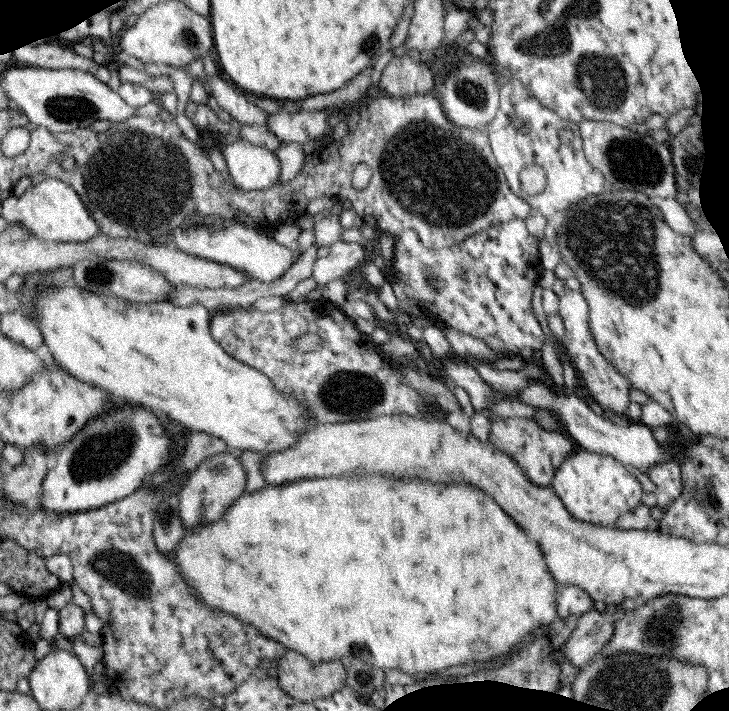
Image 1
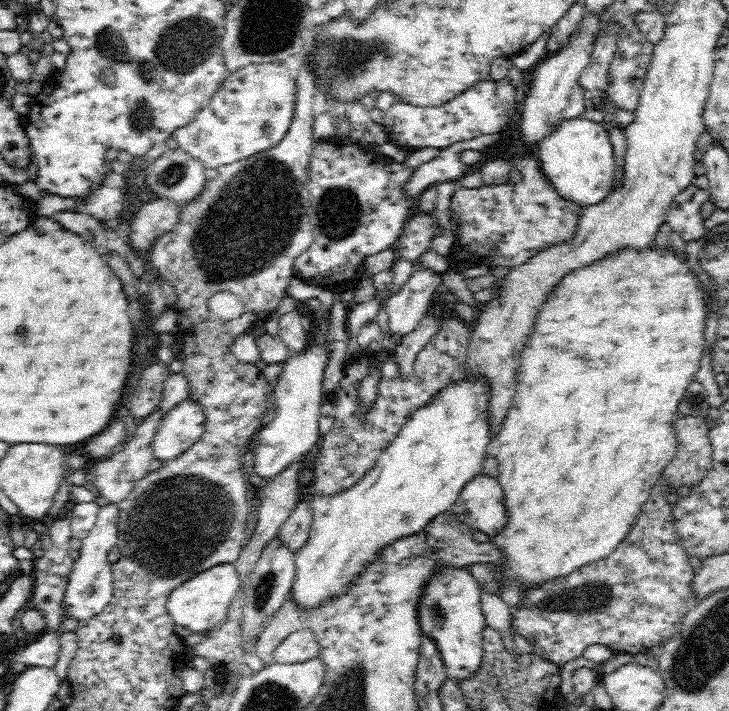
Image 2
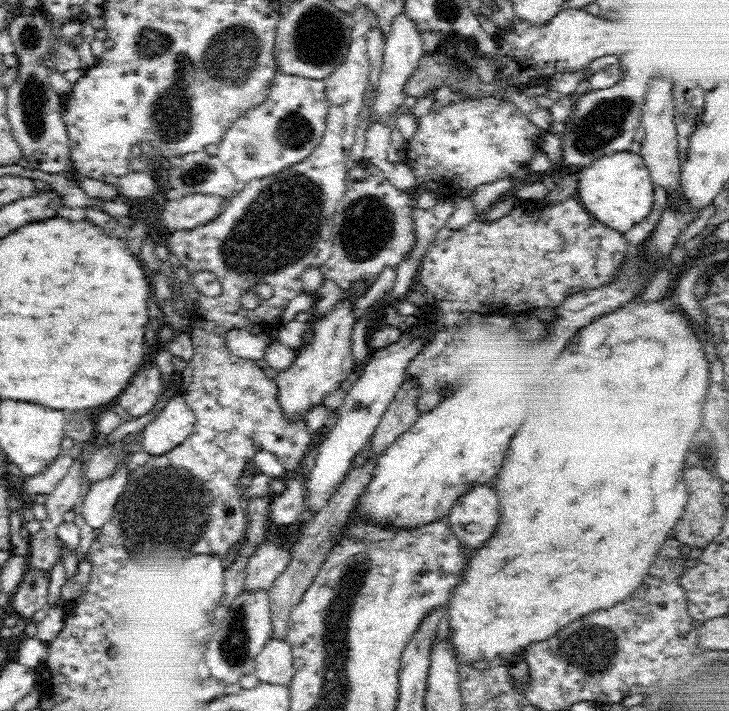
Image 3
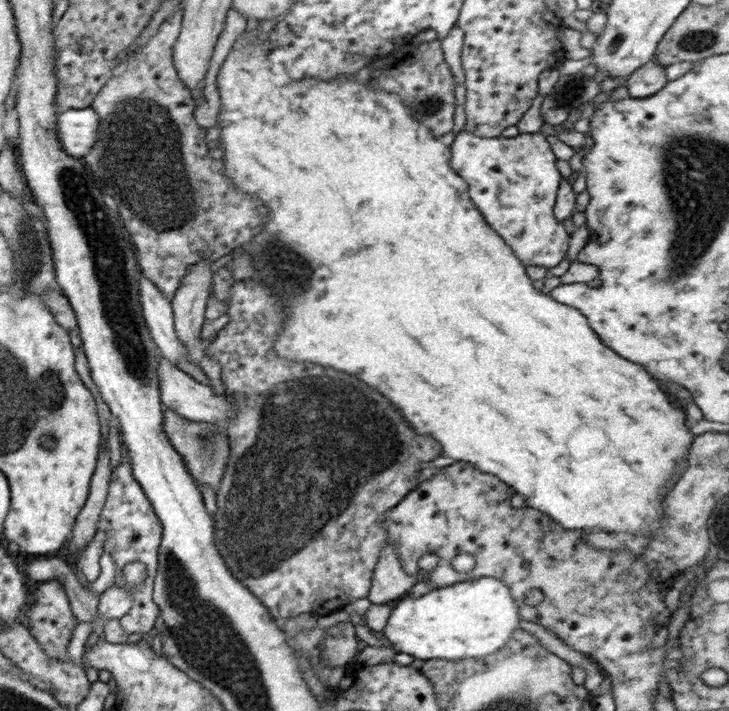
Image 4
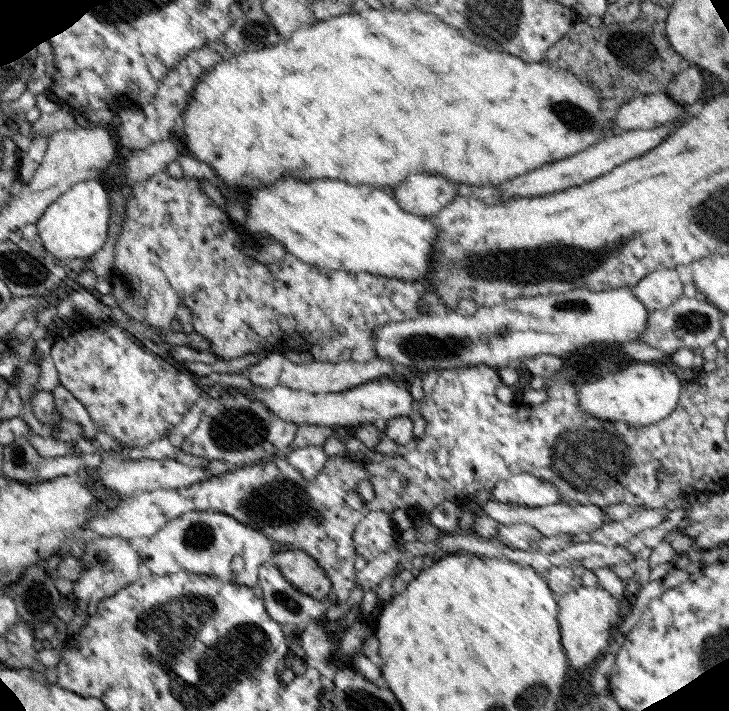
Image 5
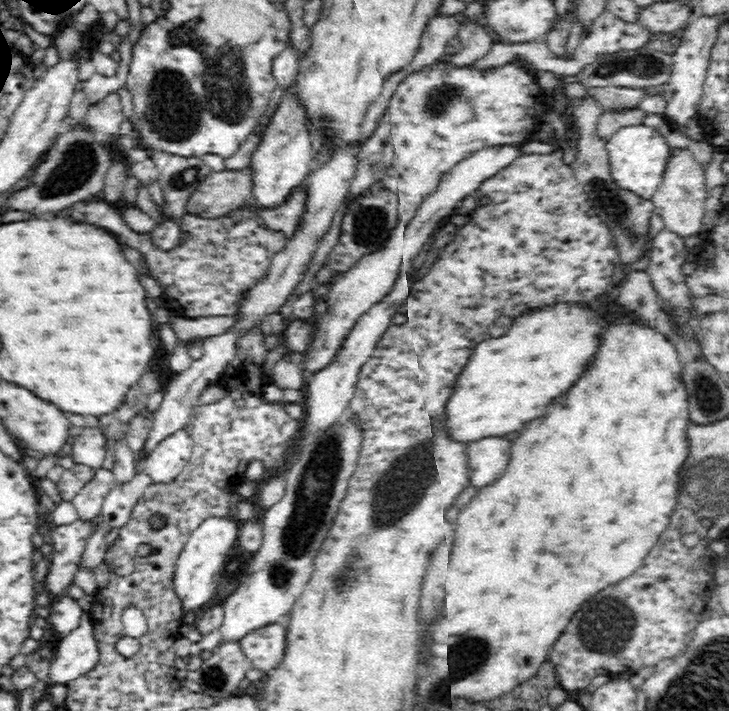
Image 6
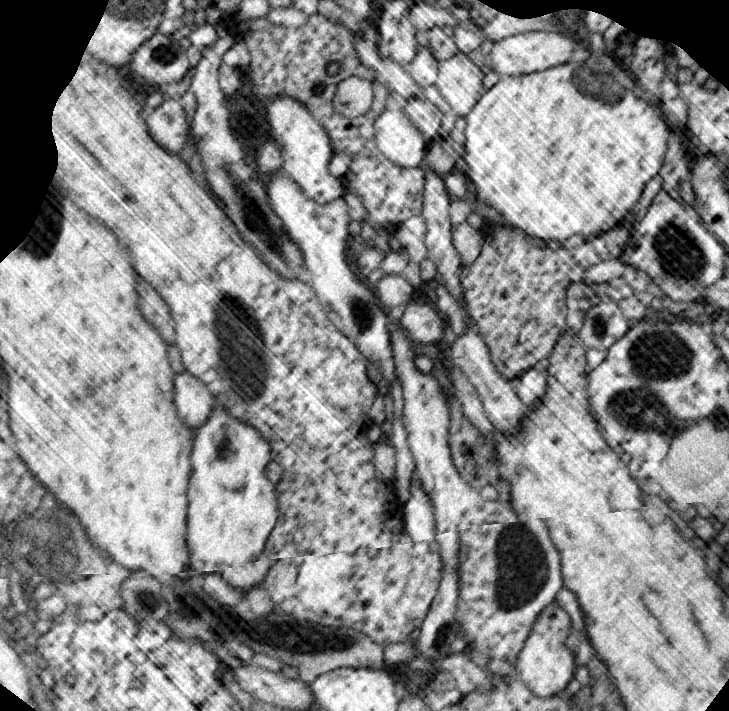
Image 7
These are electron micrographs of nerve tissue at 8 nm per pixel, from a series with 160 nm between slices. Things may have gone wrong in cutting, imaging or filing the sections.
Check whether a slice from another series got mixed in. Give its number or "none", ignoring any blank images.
4

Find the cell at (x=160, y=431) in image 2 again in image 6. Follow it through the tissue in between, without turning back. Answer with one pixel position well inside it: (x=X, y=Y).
(x=169, y=459)

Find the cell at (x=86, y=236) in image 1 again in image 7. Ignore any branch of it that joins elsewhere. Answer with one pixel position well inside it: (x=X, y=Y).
(x=306, y=151)

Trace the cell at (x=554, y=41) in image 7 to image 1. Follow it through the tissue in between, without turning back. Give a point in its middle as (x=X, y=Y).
(x=170, y=33)

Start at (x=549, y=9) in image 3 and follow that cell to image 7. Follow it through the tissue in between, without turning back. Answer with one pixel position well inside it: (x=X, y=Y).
(x=546, y=665)

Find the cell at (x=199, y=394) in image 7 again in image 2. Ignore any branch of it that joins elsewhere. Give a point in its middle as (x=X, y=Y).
(x=480, y=505)

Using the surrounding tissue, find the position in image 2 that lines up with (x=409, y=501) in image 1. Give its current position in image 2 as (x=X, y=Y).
(x=543, y=343)

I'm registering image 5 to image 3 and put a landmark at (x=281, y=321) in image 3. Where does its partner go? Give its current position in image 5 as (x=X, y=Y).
(x=366, y=458)

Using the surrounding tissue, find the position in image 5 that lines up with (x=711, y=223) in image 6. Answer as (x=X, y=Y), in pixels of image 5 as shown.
(x=89, y=107)

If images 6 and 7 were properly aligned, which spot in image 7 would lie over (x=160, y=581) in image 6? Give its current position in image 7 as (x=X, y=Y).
(x=302, y=63)

